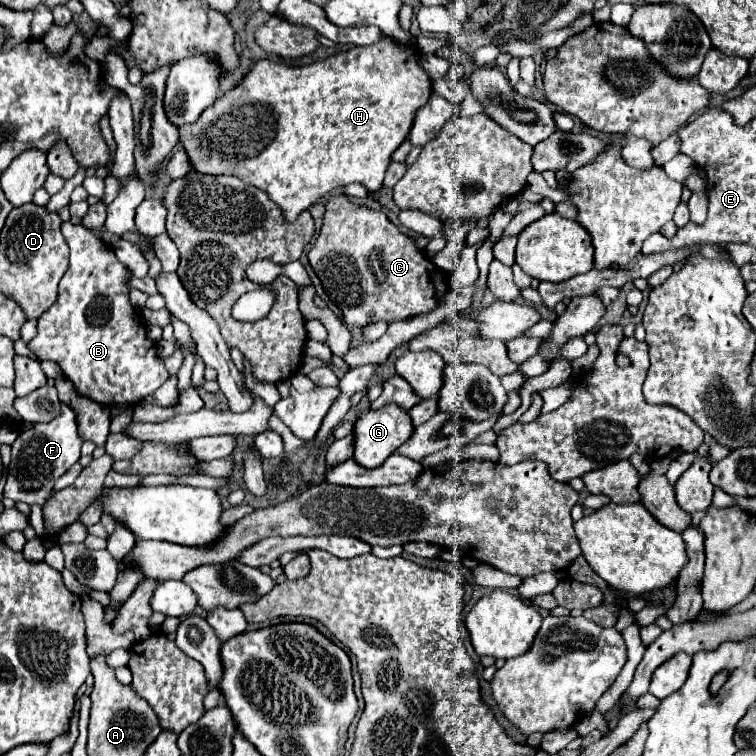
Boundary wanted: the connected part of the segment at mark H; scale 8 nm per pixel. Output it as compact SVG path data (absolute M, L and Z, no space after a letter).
M383 34L377 44L353 46L335 56L305 66L287 66L273 60L259 60L245 80L217 98L195 124L179 128L181 144L191 164L201 174L231 174L265 190L277 202L287 220L295 220L311 204L335 188L351 182L363 184L369 192L383 186L391 154L407 140L415 112L431 96L431 80L419 66L421 52L413 44L399 44Z

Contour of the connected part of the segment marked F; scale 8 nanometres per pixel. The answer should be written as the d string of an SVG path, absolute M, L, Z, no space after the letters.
M63 404L61 414L55 420L47 424L35 424L35 428L21 432L19 438L13 442L13 460L7 474L5 498L43 506L51 498L53 486L59 476L63 476L79 460L79 450L81 448L75 412L67 404Z

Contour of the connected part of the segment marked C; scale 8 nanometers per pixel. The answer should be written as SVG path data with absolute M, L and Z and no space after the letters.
M343 194L331 196L327 200L321 232L311 250L307 252L307 258L315 274L319 276L327 296L341 308L347 326L367 326L371 320L395 322L425 314L437 308L451 290L447 284L447 274L441 272L407 234L403 234L395 224L391 224L381 210L357 206Z

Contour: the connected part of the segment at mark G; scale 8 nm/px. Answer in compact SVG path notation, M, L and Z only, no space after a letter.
M397 404L391 406L383 406L379 410L367 410L363 412L353 428L353 442L355 442L355 454L353 460L357 464L361 464L363 468L377 468L381 466L403 442L409 440L409 436L413 434L413 424L409 414L399 408Z

